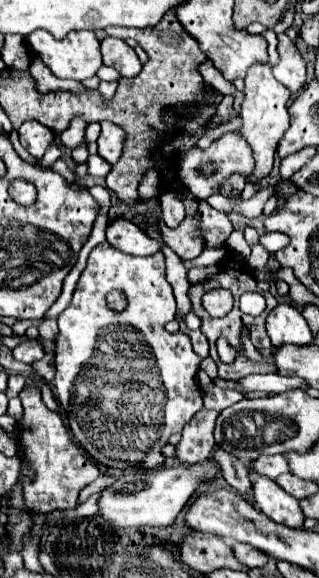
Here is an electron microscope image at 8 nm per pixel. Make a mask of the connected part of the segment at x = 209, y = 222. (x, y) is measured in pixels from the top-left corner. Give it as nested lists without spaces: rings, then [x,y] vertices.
[[[197,199],[195,219],[199,221],[201,239],[207,249],[221,249],[227,245],[227,239],[229,239],[233,227],[225,213],[213,209],[207,201]]]

